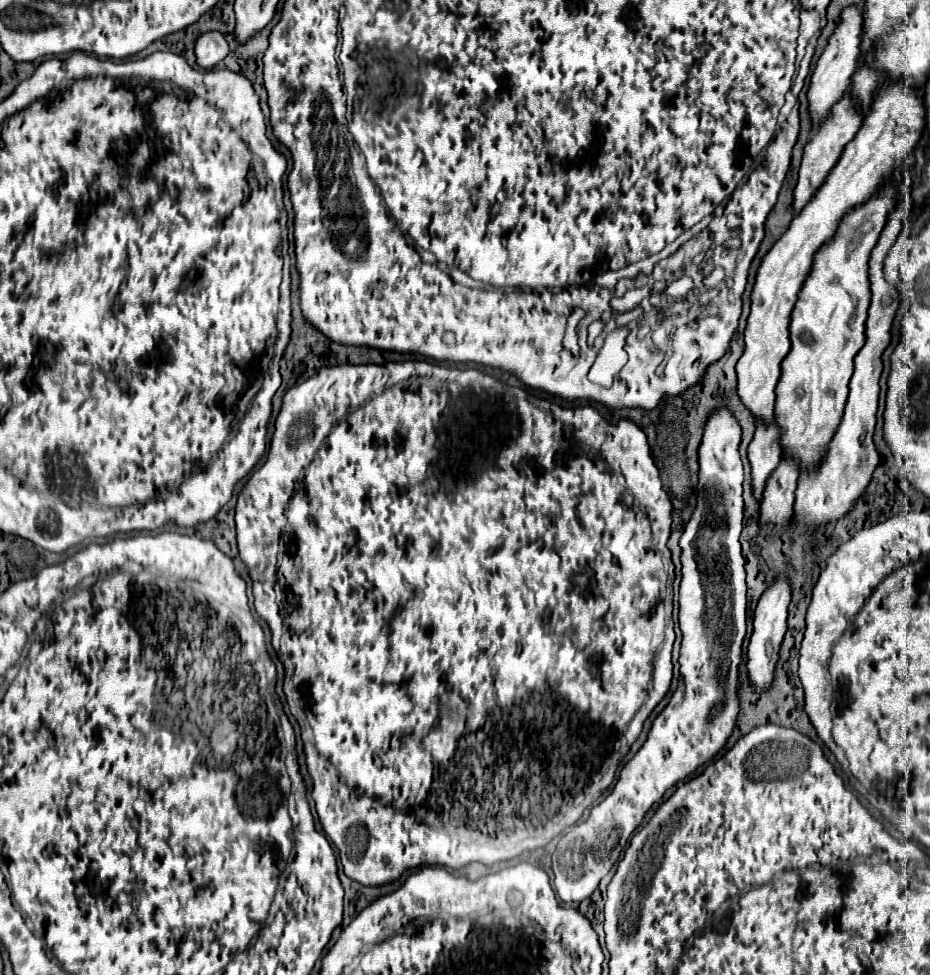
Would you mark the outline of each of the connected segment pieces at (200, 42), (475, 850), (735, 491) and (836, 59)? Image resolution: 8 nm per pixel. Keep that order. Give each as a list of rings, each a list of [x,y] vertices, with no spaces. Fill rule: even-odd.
[[[205,32],[195,42],[197,64],[203,68],[215,68],[229,52],[229,44],[221,32]]]
[[[409,360],[409,362],[387,362],[387,364],[361,364],[361,366],[353,366],[353,364],[343,364],[343,366],[333,366],[333,368],[321,368],[313,378],[305,380],[299,386],[293,386],[285,396],[283,396],[283,406],[281,406],[281,418],[277,416],[275,420],[275,434],[273,440],[269,444],[269,452],[267,452],[267,460],[263,466],[259,466],[247,480],[247,484],[243,486],[239,500],[237,500],[237,508],[235,508],[235,522],[237,522],[237,542],[239,542],[239,556],[241,560],[247,564],[249,568],[249,576],[253,580],[253,596],[255,596],[255,610],[257,614],[269,624],[271,634],[273,634],[273,648],[275,652],[281,656],[283,660],[283,652],[281,652],[281,636],[283,630],[287,626],[287,654],[293,660],[299,662],[285,662],[287,668],[293,668],[293,676],[291,682],[285,680],[283,690],[287,694],[287,702],[291,706],[291,712],[297,716],[297,710],[303,710],[303,702],[307,704],[307,712],[305,712],[305,720],[309,722],[311,730],[313,730],[313,738],[315,738],[315,750],[319,756],[323,756],[327,760],[327,764],[311,764],[307,762],[309,774],[313,778],[313,800],[315,800],[315,808],[319,814],[319,822],[325,830],[325,834],[331,838],[331,842],[339,848],[339,858],[343,864],[343,872],[363,884],[363,886],[381,886],[381,884],[389,884],[393,880],[397,880],[403,872],[411,870],[411,868],[419,868],[419,866],[447,866],[447,868],[461,868],[469,862],[483,862],[483,864],[493,864],[499,860],[511,860],[515,856],[519,856],[525,850],[535,850],[545,846],[547,842],[551,842],[555,836],[559,836],[565,828],[573,826],[585,808],[589,808],[593,802],[597,802],[597,798],[611,786],[615,770],[619,766],[619,762],[625,758],[625,754],[629,752],[631,744],[637,740],[637,736],[643,730],[643,722],[649,718],[651,710],[663,700],[663,696],[669,692],[671,686],[671,678],[673,678],[673,664],[671,664],[671,648],[675,642],[675,632],[673,632],[673,602],[671,602],[671,592],[673,593],[673,578],[675,578],[675,567],[671,562],[671,554],[667,550],[667,538],[671,532],[671,504],[667,502],[669,496],[663,490],[661,478],[659,478],[659,470],[651,458],[649,452],[649,444],[647,444],[647,436],[631,422],[631,420],[621,420],[619,424],[609,424],[601,418],[601,414],[591,408],[591,406],[579,406],[579,408],[561,408],[555,404],[541,404],[543,400],[531,398],[525,390],[521,388],[511,388],[507,384],[501,384],[497,378],[491,378],[479,370],[467,368],[467,370],[459,370],[459,368],[445,368],[439,364],[431,364],[431,362],[419,362],[419,360]],[[279,538],[283,544],[283,552],[281,552],[281,564],[277,568],[277,554],[279,554]]]
[[[727,408],[715,410],[705,424],[703,442],[699,446],[699,496],[697,508],[685,526],[685,532],[679,540],[683,548],[681,562],[683,562],[683,580],[679,592],[679,626],[683,632],[681,642],[681,682],[679,688],[673,692],[671,702],[657,714],[651,724],[649,736],[639,752],[621,768],[619,780],[613,792],[599,804],[595,804],[589,812],[589,818],[583,824],[575,824],[557,844],[553,854],[553,872],[555,872],[555,892],[563,902],[581,902],[589,898],[599,880],[613,868],[619,860],[621,850],[627,848],[631,834],[643,822],[645,814],[653,804],[657,804],[669,788],[673,788],[679,780],[691,776],[701,764],[713,760],[723,746],[727,744],[729,736],[733,734],[737,714],[741,710],[739,704],[739,664],[741,664],[741,648],[743,638],[747,634],[747,616],[745,616],[745,560],[741,556],[741,522],[743,522],[743,464],[739,458],[739,442],[741,442],[741,428],[737,420],[727,412]]]
[[[851,4],[841,10],[839,24],[835,26],[823,54],[819,56],[819,62],[815,66],[815,72],[811,76],[811,86],[807,92],[809,114],[811,114],[813,124],[815,124],[815,120],[825,120],[831,106],[843,96],[843,92],[849,86],[851,76],[855,74],[859,56],[861,56],[861,8],[863,8],[861,4]]]

